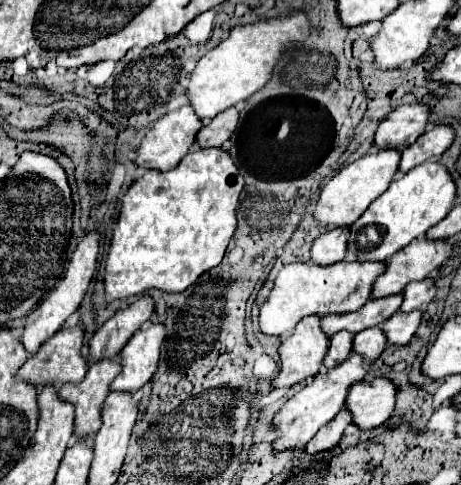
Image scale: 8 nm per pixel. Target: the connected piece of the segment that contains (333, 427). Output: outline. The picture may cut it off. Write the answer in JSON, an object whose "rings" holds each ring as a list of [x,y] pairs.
{"rings":[[[341,409],[339,415],[335,415],[335,419],[331,419],[331,423],[327,423],[325,427],[321,427],[315,433],[315,437],[305,447],[305,453],[317,455],[317,453],[323,453],[323,451],[331,451],[339,443],[341,435],[343,435],[343,431],[349,423],[351,423],[351,417],[347,415],[347,411]]]}

